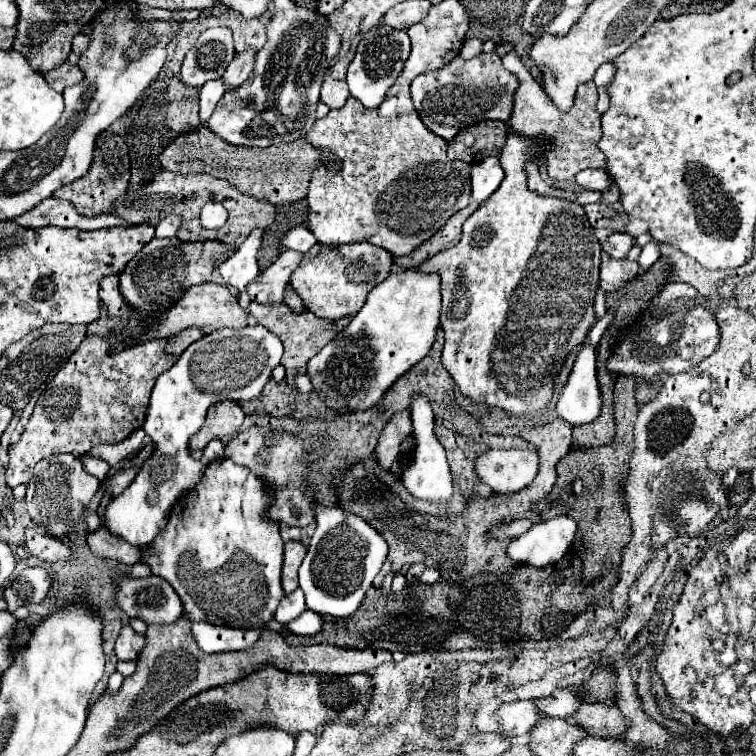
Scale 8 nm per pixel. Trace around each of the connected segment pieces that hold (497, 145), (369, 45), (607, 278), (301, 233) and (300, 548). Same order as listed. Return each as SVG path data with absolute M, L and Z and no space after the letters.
M479 122L461 130L451 142L447 156L477 164L489 156L499 156L507 142L509 126L505 122Z
M385 26L371 28L371 32L367 32L365 38L359 42L357 54L347 70L347 86L351 90L351 96L355 96L365 108L371 108L371 110L379 108L389 88L395 84L399 72L403 70L409 50L411 50L411 42L407 32L397 32Z
M603 256L601 260L601 290L605 294L623 290L633 278L639 274L639 264L631 260L613 260L611 256Z
M297 226L297 228L293 228L293 230L289 230L285 234L281 244L283 244L283 250L297 250L297 252L305 254L305 252L309 252L311 246L317 244L317 240L315 240L315 236L307 228Z
M285 542L285 562L283 562L283 590L291 594L299 588L297 582L297 568L301 566L305 558L307 548L301 542Z

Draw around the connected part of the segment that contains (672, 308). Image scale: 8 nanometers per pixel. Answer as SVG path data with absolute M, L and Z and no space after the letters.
M675 282L675 284L667 284L659 292L659 296L651 302L649 310L643 314L639 326L635 324L629 332L625 332L615 354L609 360L609 370L613 370L615 374L639 376L645 380L651 380L659 376L661 372L679 374L679 372L687 372L689 368L701 364L705 358L711 356L711 352L717 350L717 346L719 346L719 326L717 326L713 312L705 308L705 298L691 284Z

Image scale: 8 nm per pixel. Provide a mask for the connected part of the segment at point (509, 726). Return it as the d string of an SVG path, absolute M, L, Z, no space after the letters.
M533 700L503 704L497 714L505 736L527 736L533 726L543 718Z

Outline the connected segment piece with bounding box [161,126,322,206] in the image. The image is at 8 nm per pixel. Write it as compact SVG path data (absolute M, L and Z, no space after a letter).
M199 126L197 132L191 132L189 136L179 136L177 140L173 140L173 144L169 144L169 148L165 148L165 152L161 152L161 166L165 170L181 174L189 174L189 170L193 174L207 172L211 176L229 180L249 196L265 198L275 206L281 206L307 198L311 174L321 161L321 152L320 148L314 147L304 138L290 143L271 145L264 149L227 146L223 140L219 140L219 136L213 136L209 128Z

